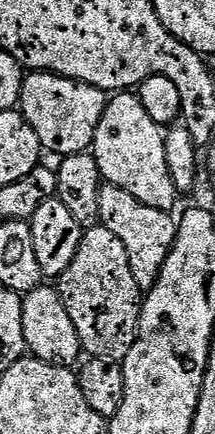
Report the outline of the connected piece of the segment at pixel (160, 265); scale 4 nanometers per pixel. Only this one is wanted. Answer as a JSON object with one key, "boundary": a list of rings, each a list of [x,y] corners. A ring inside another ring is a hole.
{"boundary":[[[106,183],[100,189],[101,226],[112,229],[120,241],[124,241],[124,249],[128,249],[128,261],[132,261],[132,275],[140,290],[149,293],[156,285],[160,273],[164,269],[164,261],[168,261],[168,253],[176,241],[180,230],[180,223],[168,211],[154,209],[152,205],[141,203],[124,189]]]}

